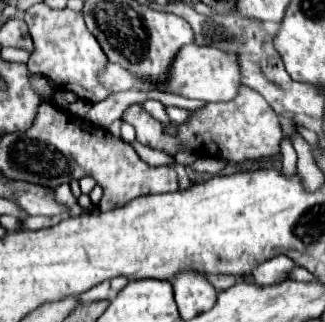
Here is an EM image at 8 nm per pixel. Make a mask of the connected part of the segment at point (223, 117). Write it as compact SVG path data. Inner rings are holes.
M238 87L238 95L226 103L206 103L202 109L190 111L190 119L184 123L174 123L176 135L166 135L160 121L156 121L150 113L146 113L140 105L130 107L124 113L124 121L136 129L136 141L148 145L152 149L166 151L168 155L176 155L182 147L194 151L198 157L218 157L230 163L242 161L260 161L270 157L280 157L280 141L282 131L278 125L278 115L270 109L266 99L246 87Z

